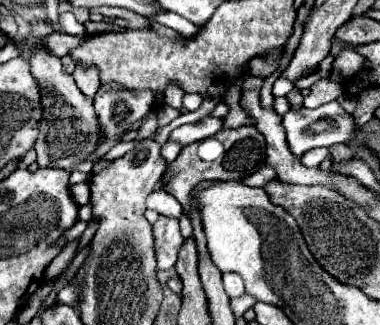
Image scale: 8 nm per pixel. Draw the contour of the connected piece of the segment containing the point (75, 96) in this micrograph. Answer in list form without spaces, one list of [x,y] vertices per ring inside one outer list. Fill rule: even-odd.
[[[40,45],[32,51],[30,65],[32,65],[32,75],[38,79],[38,85],[42,89],[42,105],[44,105],[40,137],[34,147],[38,153],[36,161],[40,167],[72,171],[76,163],[84,161],[98,147],[100,135],[98,135],[98,121],[94,115],[94,103],[92,99],[86,99],[84,93],[76,87],[74,79],[62,71],[60,59],[40,49]]]

